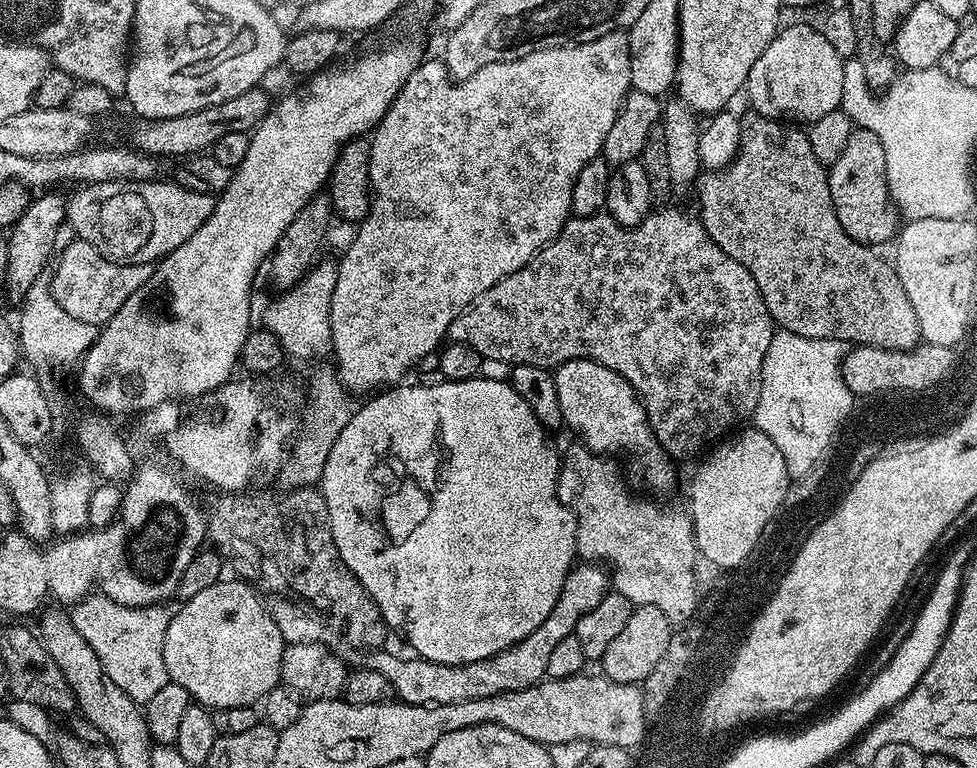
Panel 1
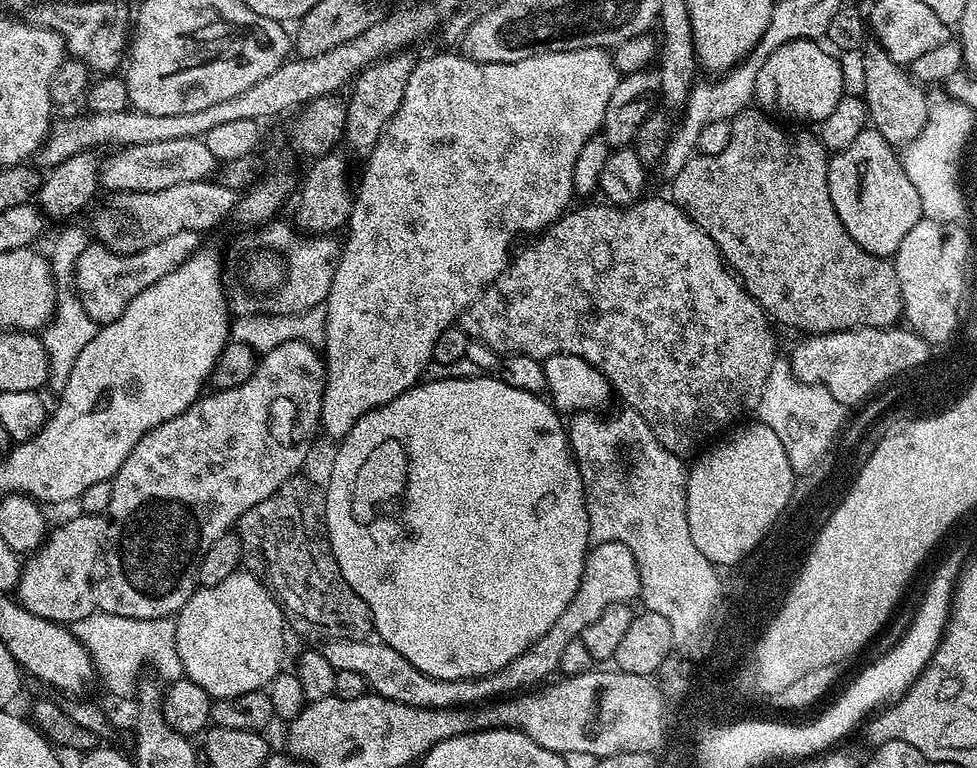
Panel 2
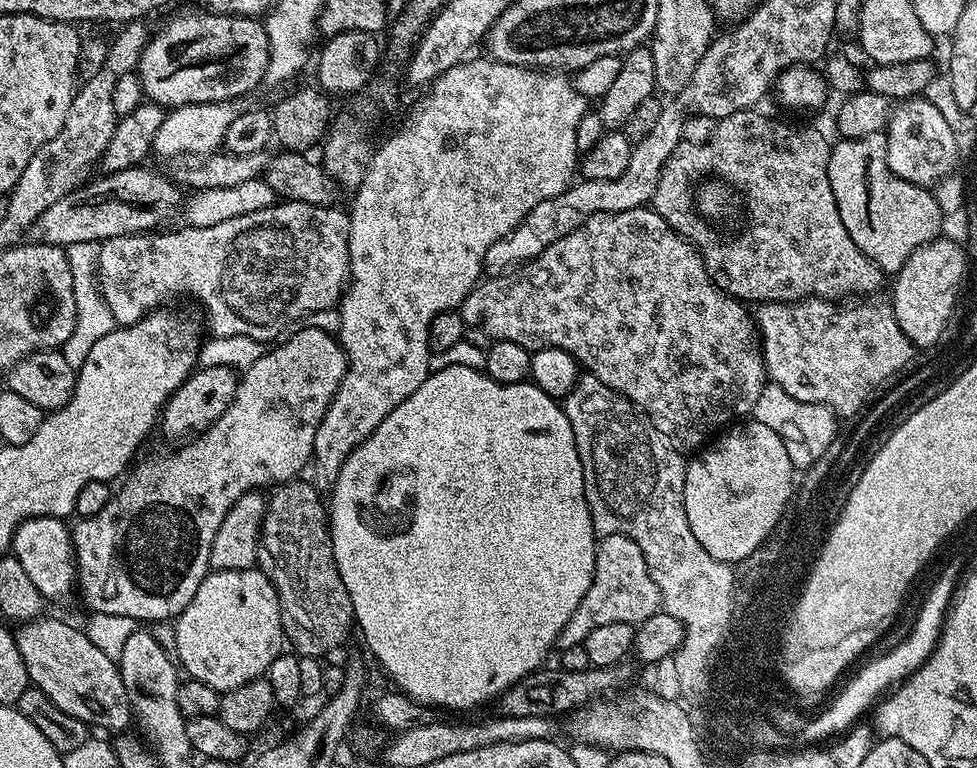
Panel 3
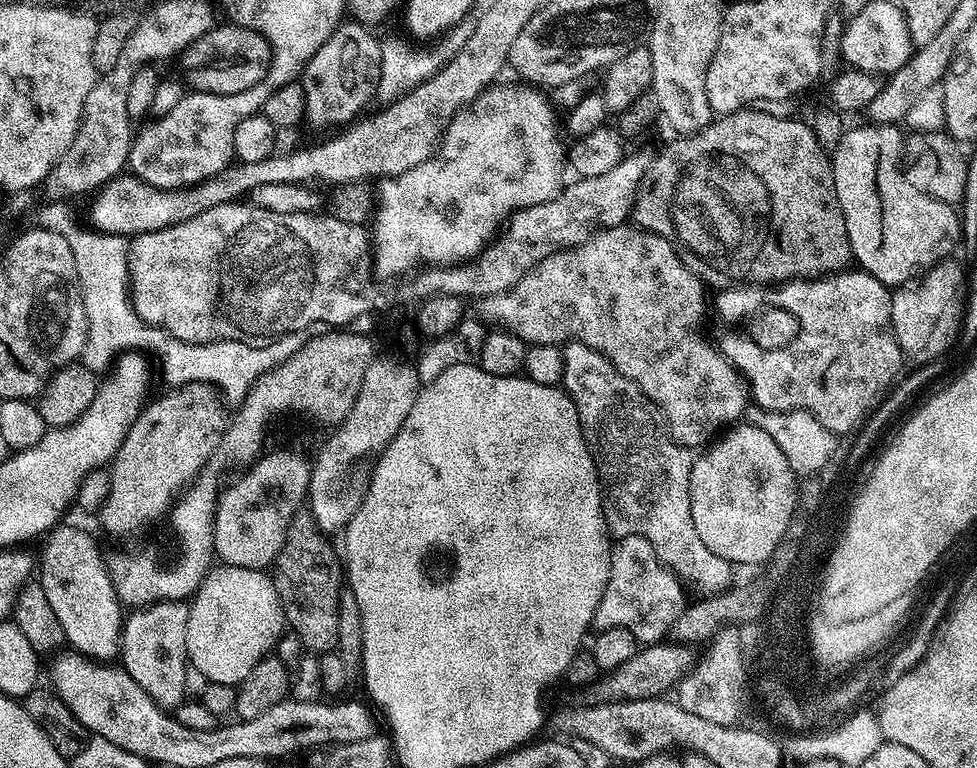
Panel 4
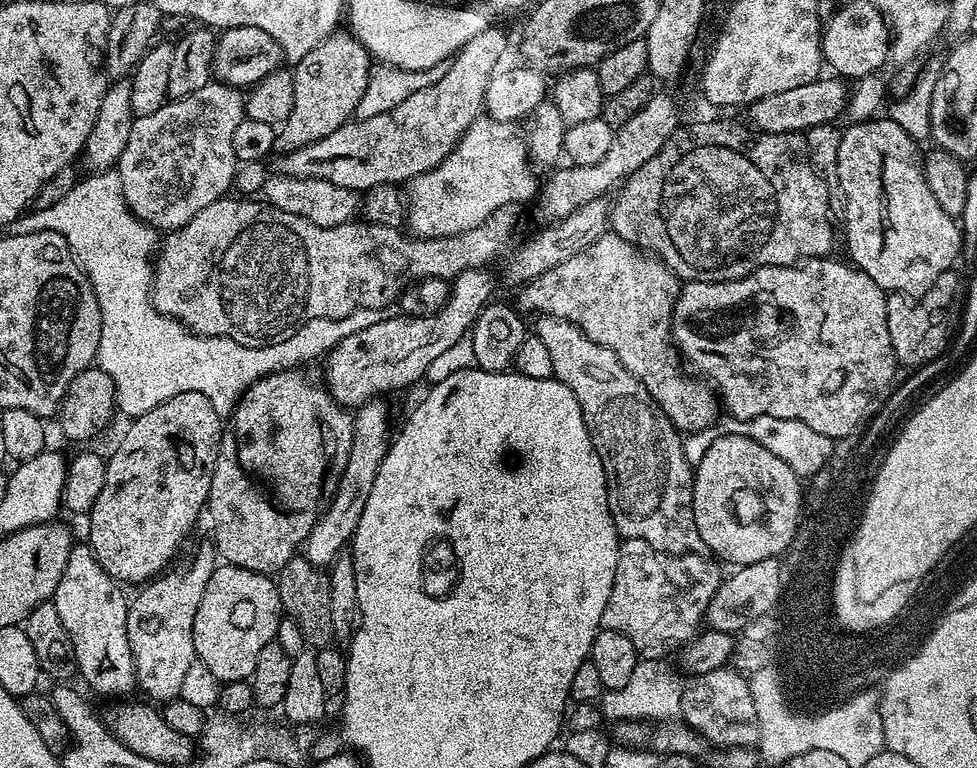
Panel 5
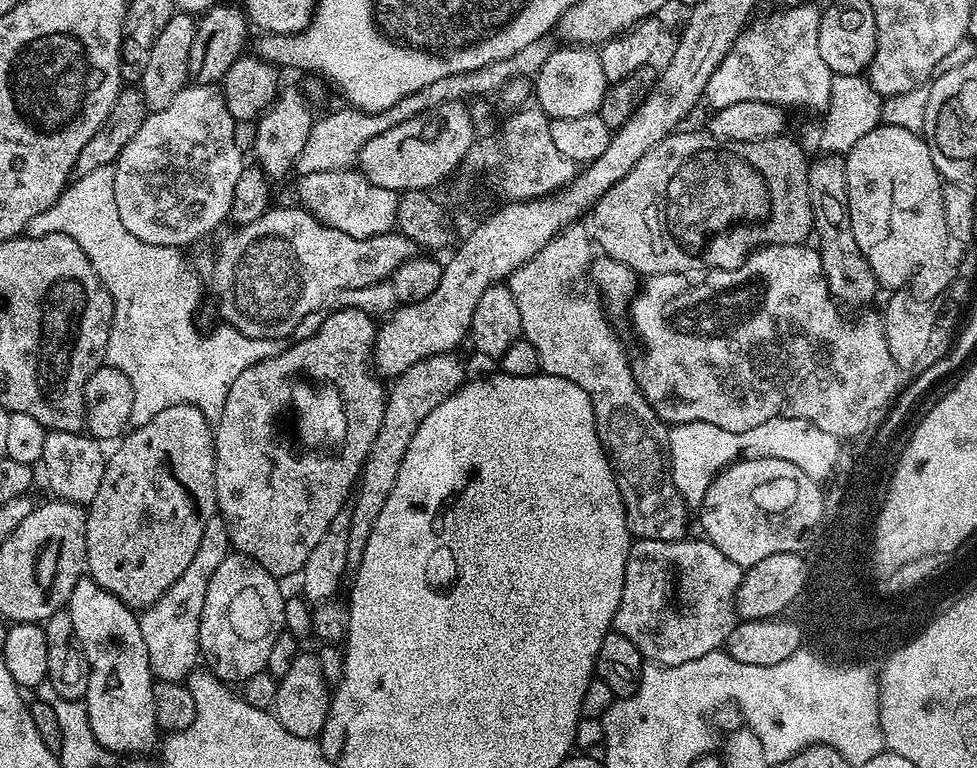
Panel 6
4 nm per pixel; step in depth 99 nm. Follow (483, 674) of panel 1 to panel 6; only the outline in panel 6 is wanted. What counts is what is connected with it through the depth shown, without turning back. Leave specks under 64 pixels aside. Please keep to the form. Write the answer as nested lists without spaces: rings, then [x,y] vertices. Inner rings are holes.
[[[699,538],[700,540],[692,539],[636,540],[631,550],[628,551],[626,574],[624,575],[624,585],[622,586],[622,602],[618,602],[618,610],[616,611],[615,618],[612,620],[612,627],[618,634],[630,638],[630,642],[634,642],[634,646],[638,646],[638,650],[643,654],[645,661],[665,666],[678,666],[682,662],[694,662],[694,658],[711,657],[717,650],[725,647],[728,635],[732,633],[733,628],[738,623],[736,595],[740,589],[745,569],[738,567],[734,562],[730,562],[730,558],[726,558],[726,554],[722,554],[722,550],[715,548],[707,538]]]

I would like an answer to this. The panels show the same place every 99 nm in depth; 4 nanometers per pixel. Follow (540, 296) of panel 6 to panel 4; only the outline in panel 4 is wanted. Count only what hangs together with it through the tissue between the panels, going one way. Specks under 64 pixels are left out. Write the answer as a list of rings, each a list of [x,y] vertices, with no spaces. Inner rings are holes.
[[[573,340],[563,345],[564,353],[564,378],[562,387],[568,393],[568,397],[574,402],[574,406],[578,410],[578,418],[582,426],[582,434],[588,443],[590,454],[594,458],[594,466],[596,474],[600,479],[600,497],[602,498],[602,510],[604,511],[604,520],[608,524],[608,531],[613,537],[621,536],[641,536],[652,543],[652,549],[656,552],[656,556],[664,565],[669,568],[676,577],[683,581],[692,568],[702,568],[702,560],[714,560],[712,555],[714,550],[709,550],[706,542],[702,542],[702,538],[698,538],[698,530],[694,530],[694,517],[690,514],[690,470],[694,459],[693,453],[685,448],[682,444],[677,444],[667,431],[662,427],[661,421],[658,419],[657,409],[652,401],[646,398],[646,394],[642,394],[642,390],[634,382],[630,382],[630,378],[626,378],[622,374],[618,374],[618,370],[614,370],[614,366],[602,354],[598,354],[598,350],[590,350],[590,346],[586,346],[582,342]]]

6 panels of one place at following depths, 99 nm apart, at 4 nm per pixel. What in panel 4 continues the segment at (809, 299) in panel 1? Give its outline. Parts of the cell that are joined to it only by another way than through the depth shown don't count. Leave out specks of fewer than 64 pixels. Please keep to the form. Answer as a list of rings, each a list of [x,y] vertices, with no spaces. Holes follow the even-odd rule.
[[[756,106],[741,108],[738,112],[729,112],[713,119],[702,130],[689,136],[676,136],[661,150],[651,157],[648,169],[636,191],[634,220],[647,232],[656,232],[662,238],[673,240],[683,259],[690,262],[690,267],[705,285],[712,286],[720,280],[720,268],[729,276],[729,281],[739,282],[744,286],[779,286],[789,280],[815,280],[822,276],[831,276],[845,271],[853,263],[850,238],[846,234],[846,218],[842,218],[842,206],[838,206],[838,194],[834,190],[834,174],[829,153],[820,145],[811,123],[800,120],[787,120],[784,116],[775,116],[772,112],[759,112]]]

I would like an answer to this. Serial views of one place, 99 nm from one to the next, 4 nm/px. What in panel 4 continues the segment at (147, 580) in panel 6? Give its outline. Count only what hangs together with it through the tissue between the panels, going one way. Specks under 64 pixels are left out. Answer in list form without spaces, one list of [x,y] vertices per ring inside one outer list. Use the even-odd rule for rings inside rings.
[[[190,382],[169,387],[167,391],[165,396],[158,397],[156,401],[153,399],[145,403],[139,418],[132,423],[122,446],[110,461],[110,498],[106,498],[98,513],[98,519],[104,523],[108,532],[134,532],[143,524],[156,519],[164,510],[166,512],[181,490],[204,470],[213,452],[219,448],[220,439],[224,437],[224,430],[230,423],[226,401],[215,385]]]

